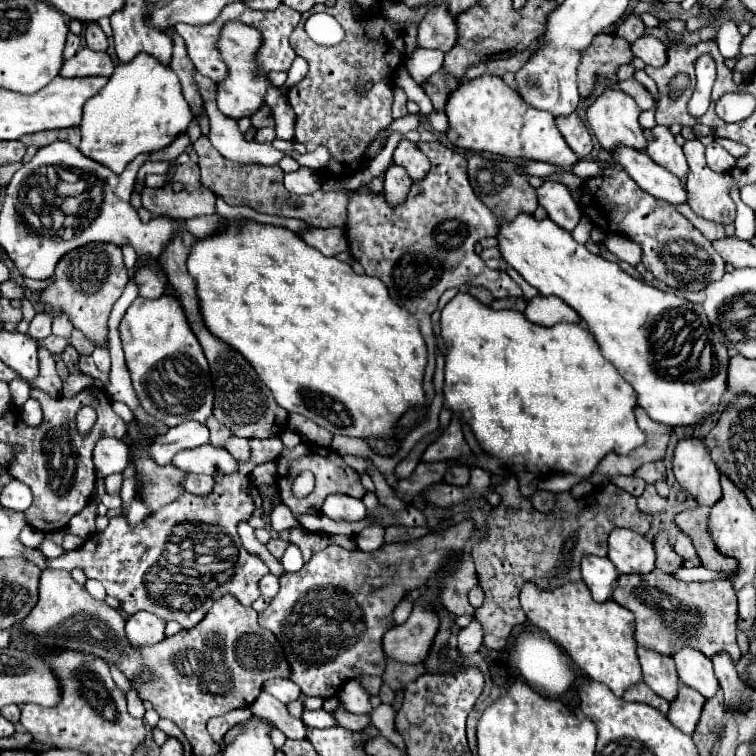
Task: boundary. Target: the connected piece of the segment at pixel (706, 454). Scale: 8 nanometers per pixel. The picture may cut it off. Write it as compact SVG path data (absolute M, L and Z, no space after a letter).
M681 438L675 444L671 464L673 464L673 474L675 474L677 482L681 484L683 492L691 494L698 504L711 507L719 500L722 495L720 472L715 466L715 462L711 460L711 450L705 446L705 442L701 438Z

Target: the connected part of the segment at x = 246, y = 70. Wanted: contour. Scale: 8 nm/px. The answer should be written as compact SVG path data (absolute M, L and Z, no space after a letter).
M231 22L225 24L221 38L219 38L219 50L225 58L225 64L229 68L229 76L223 84L217 86L217 106L219 110L229 116L229 118L243 118L243 116L251 116L263 102L265 102L265 90L271 84L267 80L267 76L257 78L257 68L253 64L253 56L257 52L261 44L261 36L255 28L243 24L243 22Z

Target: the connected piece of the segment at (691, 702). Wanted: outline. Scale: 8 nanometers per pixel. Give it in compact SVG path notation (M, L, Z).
M679 684L679 694L675 696L667 718L681 732L693 734L703 704L705 704L705 700L703 700L703 696L699 692L695 692L687 684Z

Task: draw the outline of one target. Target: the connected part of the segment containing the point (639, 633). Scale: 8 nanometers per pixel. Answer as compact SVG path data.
M655 568L649 574L621 574L613 600L635 614L635 640L643 648L671 656L683 646L695 646L705 656L729 652L733 662L741 652L737 646L737 596L731 580L681 582Z

